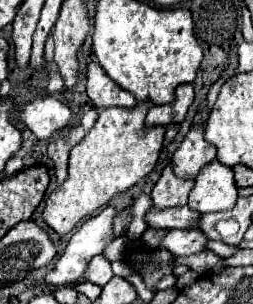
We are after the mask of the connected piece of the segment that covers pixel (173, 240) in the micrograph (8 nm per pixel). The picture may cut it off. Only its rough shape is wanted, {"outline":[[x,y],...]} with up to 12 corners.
{"outline":[[169,229],[159,241],[173,255],[205,251],[197,229]]}

